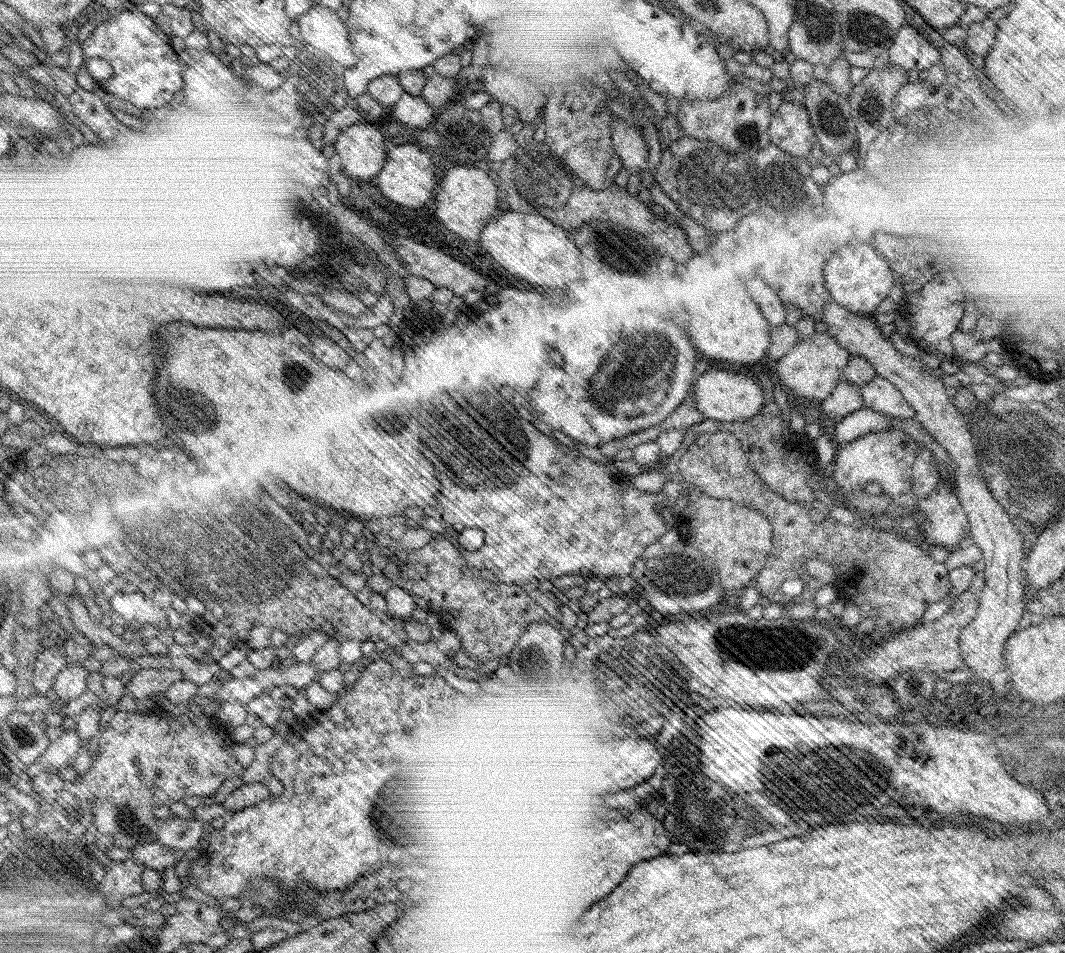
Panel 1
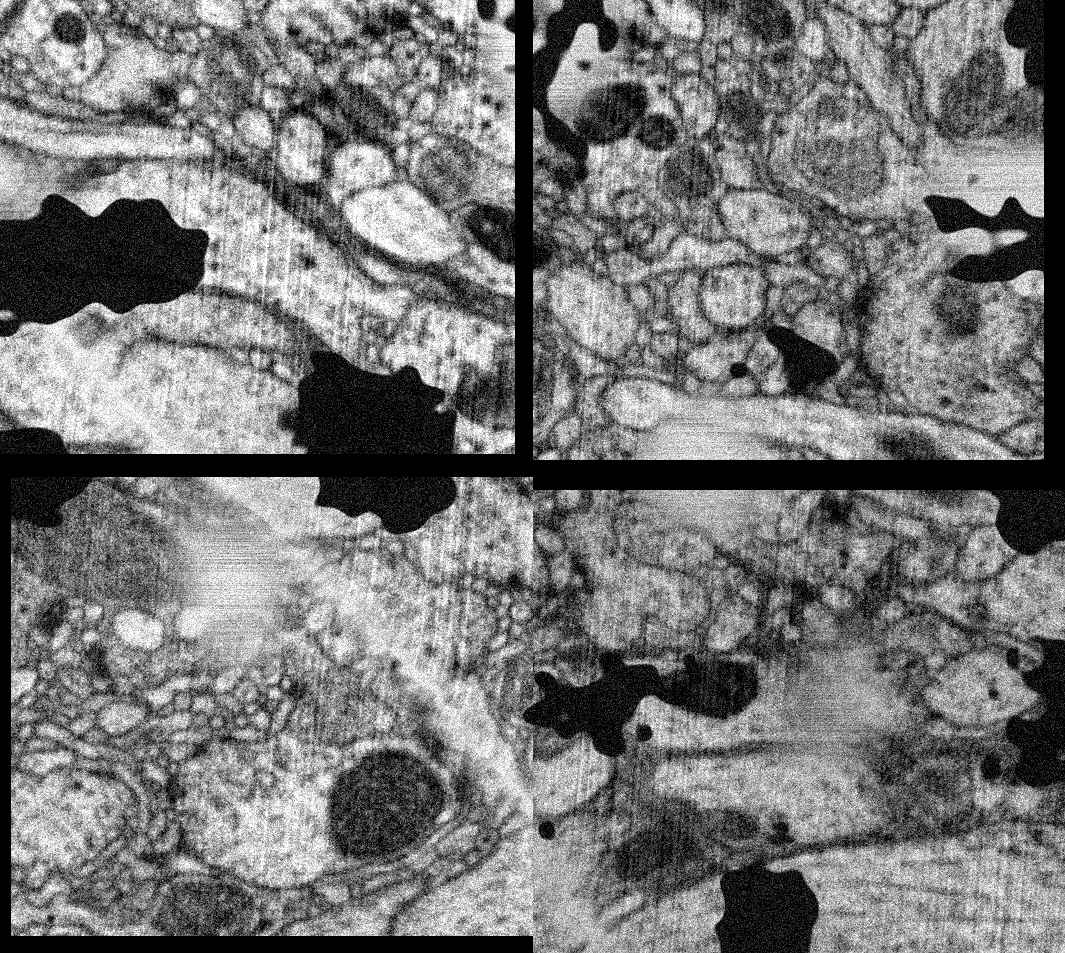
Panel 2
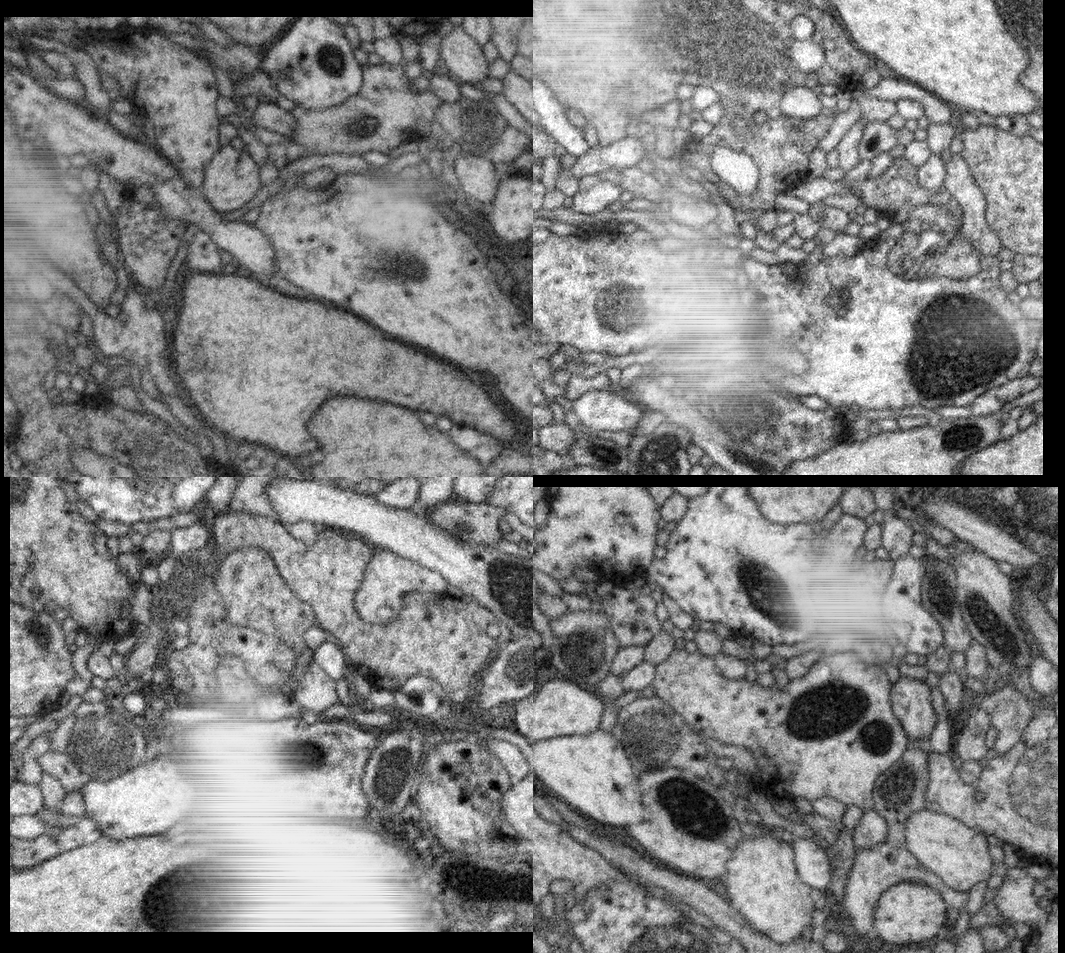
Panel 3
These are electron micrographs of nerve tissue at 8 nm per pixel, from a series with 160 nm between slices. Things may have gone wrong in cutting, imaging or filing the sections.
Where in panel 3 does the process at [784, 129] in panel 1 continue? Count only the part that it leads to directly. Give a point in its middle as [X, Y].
[910, 698]

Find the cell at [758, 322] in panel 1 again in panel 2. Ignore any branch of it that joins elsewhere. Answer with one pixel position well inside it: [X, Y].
[596, 314]

